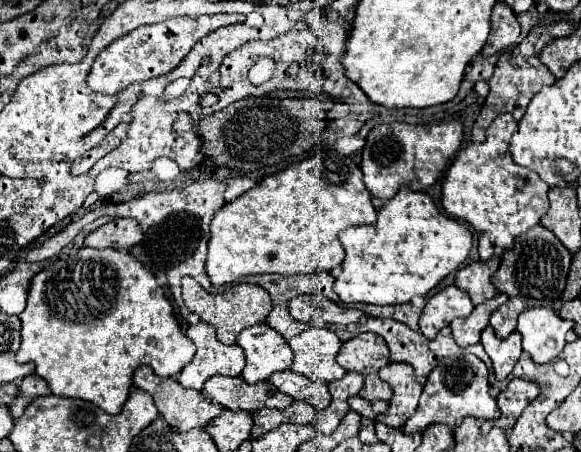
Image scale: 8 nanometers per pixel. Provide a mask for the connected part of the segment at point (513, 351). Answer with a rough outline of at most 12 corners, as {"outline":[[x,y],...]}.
{"outline":[[492,326],[482,330],[482,346],[504,380],[522,354],[522,338],[512,332],[496,338]]}

